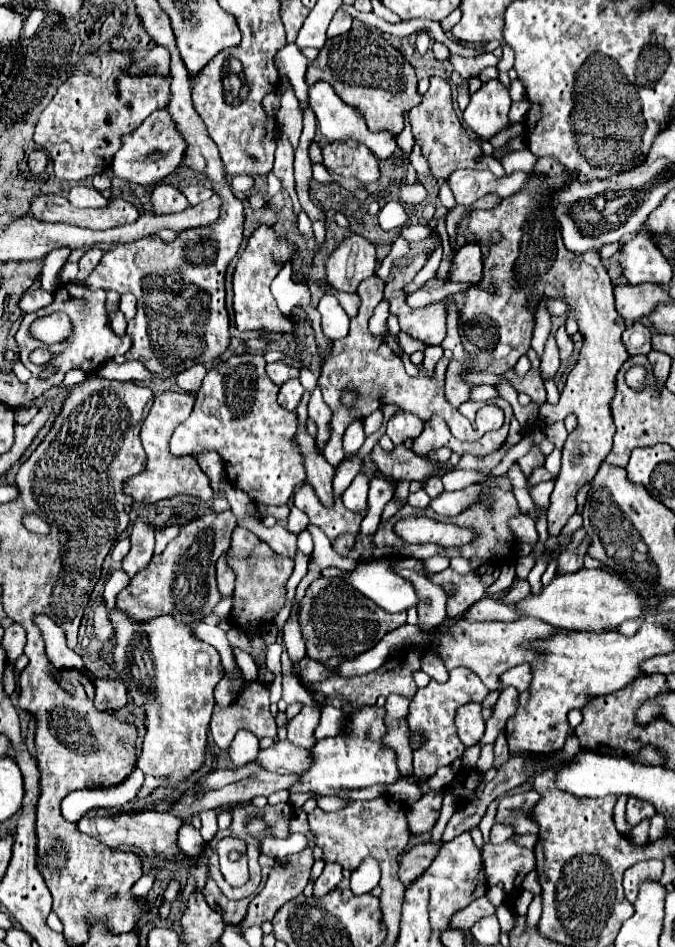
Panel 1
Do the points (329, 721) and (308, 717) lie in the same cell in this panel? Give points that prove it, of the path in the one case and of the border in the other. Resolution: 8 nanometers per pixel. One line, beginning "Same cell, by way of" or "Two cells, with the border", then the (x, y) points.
Two cells, with the border (317, 740), (314, 737), (313, 732), (316, 730), (317, 724), (320, 720), (319, 708)

